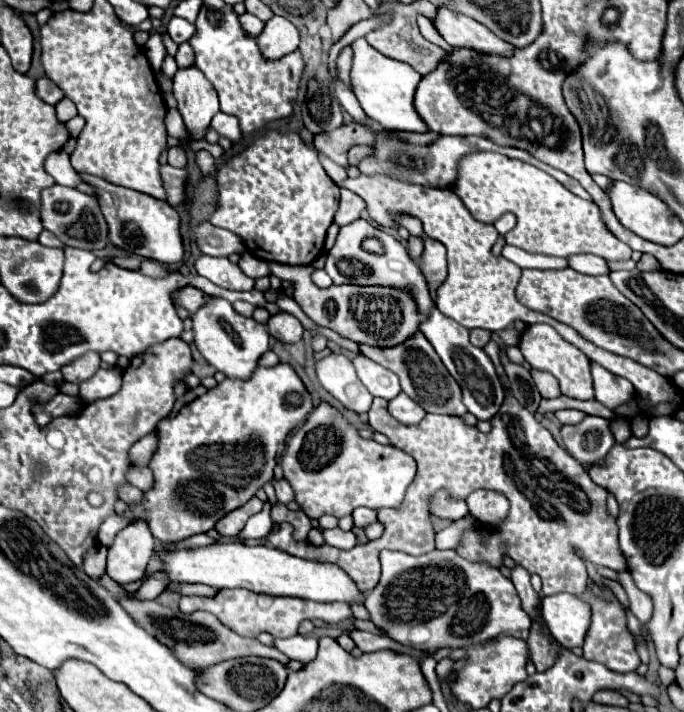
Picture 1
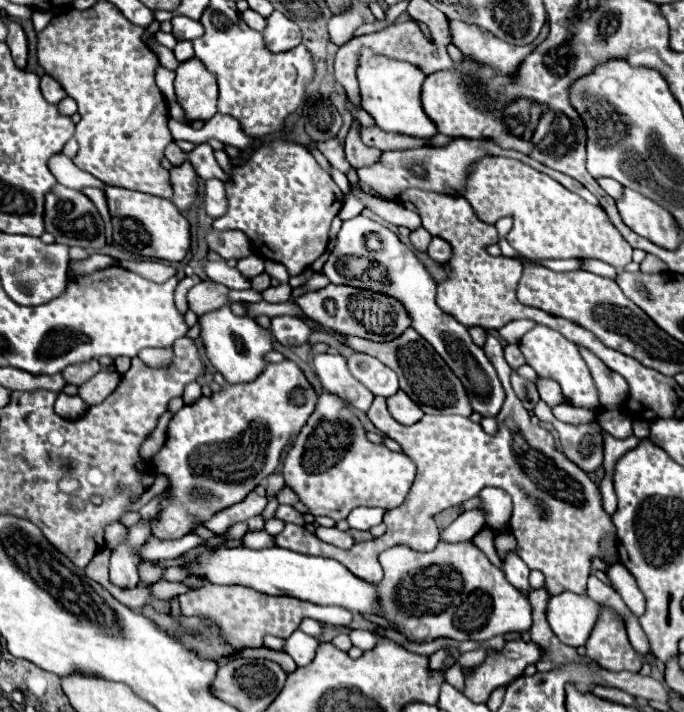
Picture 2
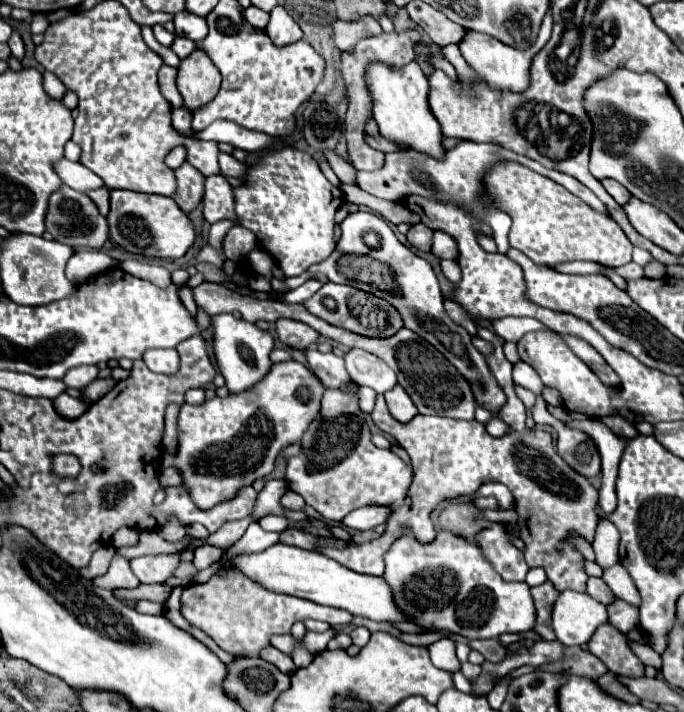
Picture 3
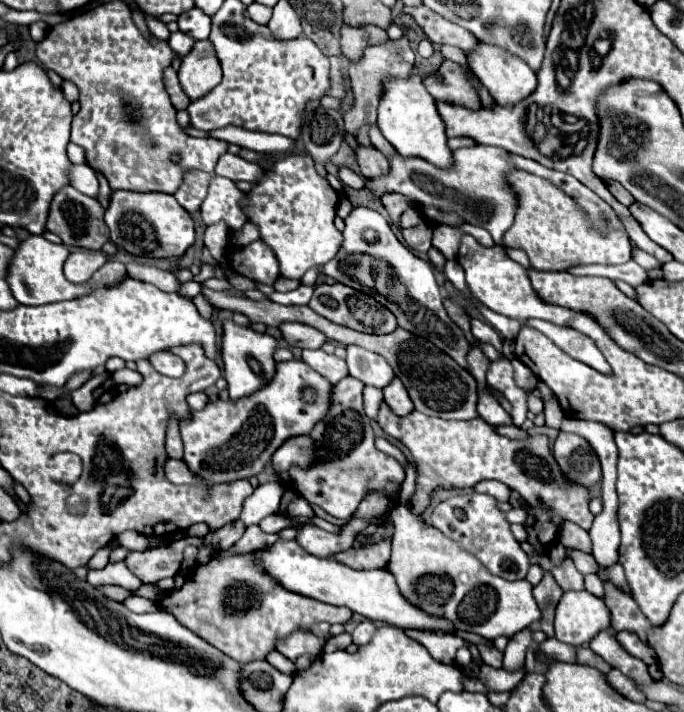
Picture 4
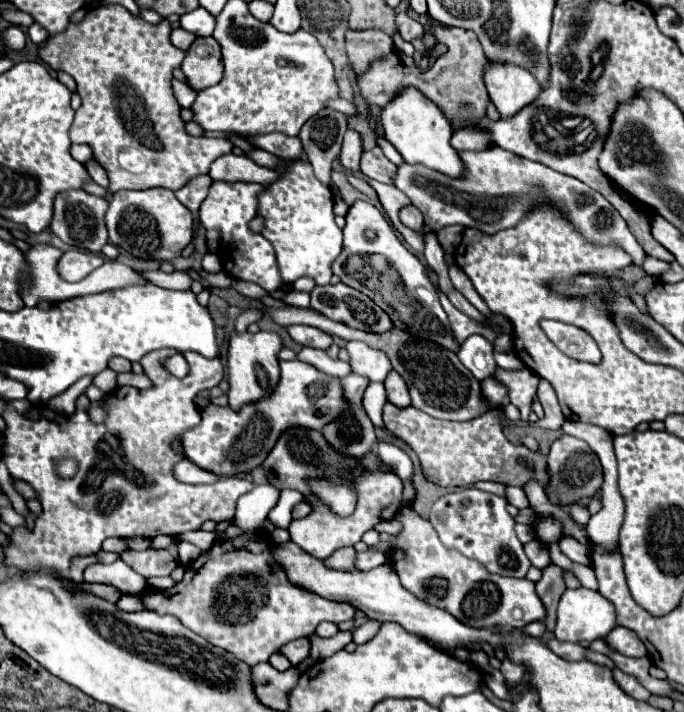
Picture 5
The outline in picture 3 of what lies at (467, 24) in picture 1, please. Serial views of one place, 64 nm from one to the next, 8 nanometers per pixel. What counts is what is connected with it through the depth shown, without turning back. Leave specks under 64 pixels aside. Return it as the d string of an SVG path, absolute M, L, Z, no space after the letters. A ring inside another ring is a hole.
M548 12L544 16L544 22L542 22L542 28L540 28L538 40L536 40L536 44L532 44L532 48L518 50L518 48L512 48L512 46L502 44L500 40L496 40L496 38L492 38L488 34L470 32L470 28L464 28L464 40L460 40L458 46L460 46L460 52L466 58L466 62L476 70L478 76L482 76L488 82L490 88L500 90L500 92L524 92L528 88L528 84L530 84L530 76L528 76L530 60L548 42L550 32L552 32L552 14Z

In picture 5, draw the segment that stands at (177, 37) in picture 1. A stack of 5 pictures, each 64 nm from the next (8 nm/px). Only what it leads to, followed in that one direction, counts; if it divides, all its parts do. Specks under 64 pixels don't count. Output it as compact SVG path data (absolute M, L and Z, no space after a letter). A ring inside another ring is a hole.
M196 8L196 10L180 16L180 26L182 26L184 30L196 34L196 36L206 38L206 36L212 36L214 26L216 26L216 20L214 20L214 16L208 14L204 8Z

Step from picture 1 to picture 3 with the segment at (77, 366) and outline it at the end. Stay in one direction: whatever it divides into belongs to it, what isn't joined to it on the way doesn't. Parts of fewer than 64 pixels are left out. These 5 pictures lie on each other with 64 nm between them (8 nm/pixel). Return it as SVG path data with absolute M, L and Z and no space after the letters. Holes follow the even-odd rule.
M80 366L80 368L72 368L66 372L64 376L64 384L70 388L78 388L82 390L86 384L90 384L94 378L98 376L98 366Z

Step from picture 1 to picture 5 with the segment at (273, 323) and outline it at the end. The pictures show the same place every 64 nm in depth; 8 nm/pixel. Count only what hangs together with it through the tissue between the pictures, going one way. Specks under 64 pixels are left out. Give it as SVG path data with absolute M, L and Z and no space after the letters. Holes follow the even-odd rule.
M288 326L286 328L290 338L302 346L310 346L310 348L320 348L320 350L326 350L330 344L332 344L332 336L322 332L322 330L316 330L312 326Z

